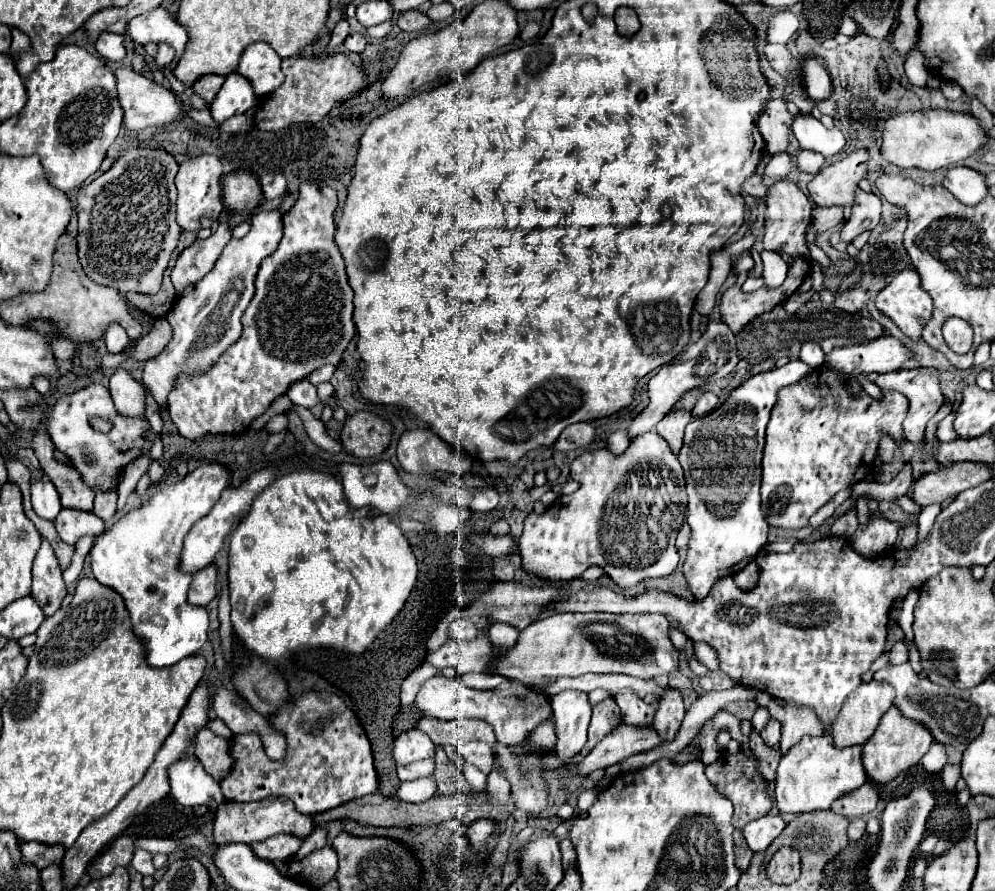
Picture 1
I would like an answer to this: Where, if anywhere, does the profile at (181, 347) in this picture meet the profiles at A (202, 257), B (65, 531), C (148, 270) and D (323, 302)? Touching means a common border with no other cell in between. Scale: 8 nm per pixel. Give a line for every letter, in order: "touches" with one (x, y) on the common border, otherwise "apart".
A: touches (206, 273)
B: apart
C: apart
D: touches (240, 317)

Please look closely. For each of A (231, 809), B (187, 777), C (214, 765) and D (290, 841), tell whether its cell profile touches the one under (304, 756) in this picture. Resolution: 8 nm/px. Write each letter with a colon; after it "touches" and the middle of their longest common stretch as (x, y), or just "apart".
A: touches (267, 798)
B: touches (221, 790)
C: touches (234, 760)
D: apart

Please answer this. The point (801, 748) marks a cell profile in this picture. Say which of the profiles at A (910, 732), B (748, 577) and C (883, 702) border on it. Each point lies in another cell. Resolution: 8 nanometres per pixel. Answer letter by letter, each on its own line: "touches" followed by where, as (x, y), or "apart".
A: touches (862, 762)
B: apart
C: touches (842, 746)

